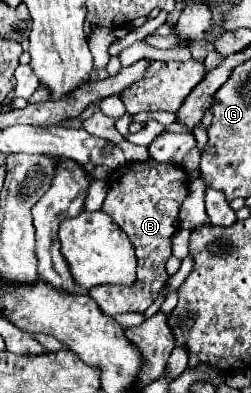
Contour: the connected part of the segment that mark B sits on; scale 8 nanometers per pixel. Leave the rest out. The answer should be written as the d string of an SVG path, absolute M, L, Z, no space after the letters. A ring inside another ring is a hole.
M147 159L143 163L125 163L123 167L115 169L109 177L109 191L103 203L103 211L109 213L115 223L127 233L131 245L135 247L135 255L137 255L137 279L133 285L97 285L89 291L89 295L95 299L95 303L99 305L99 309L105 315L117 315L117 313L129 313L129 311L137 311L143 313L161 293L161 287L167 281L167 273L165 273L165 263L171 257L171 237L175 235L177 227L179 227L179 207L183 203L183 199L189 193L189 175L185 173L185 169L181 165L175 163L159 163L153 159Z

